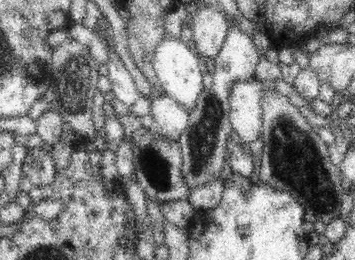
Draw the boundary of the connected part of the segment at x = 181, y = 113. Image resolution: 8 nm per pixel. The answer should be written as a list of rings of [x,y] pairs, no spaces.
[[[167,94],[154,97],[151,103],[151,116],[159,133],[172,140],[179,142],[184,130],[187,129],[189,114],[181,108],[181,105]]]

